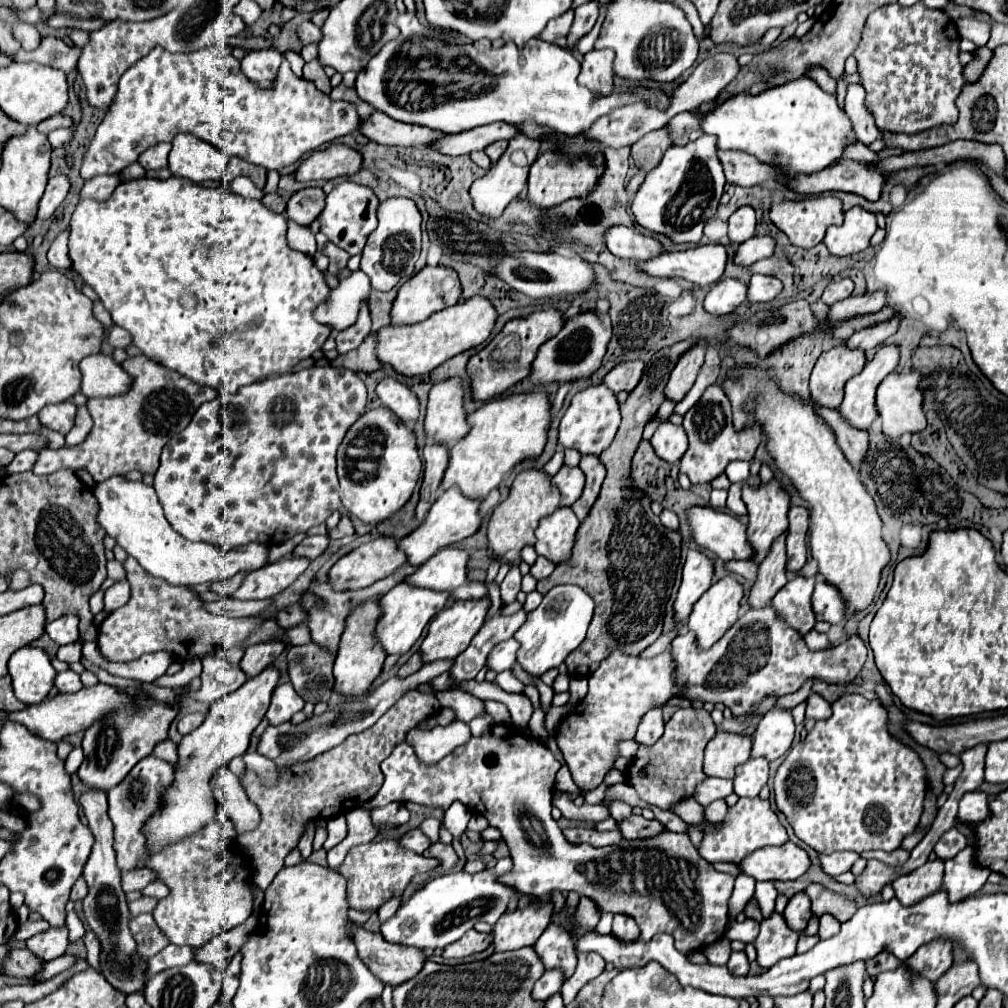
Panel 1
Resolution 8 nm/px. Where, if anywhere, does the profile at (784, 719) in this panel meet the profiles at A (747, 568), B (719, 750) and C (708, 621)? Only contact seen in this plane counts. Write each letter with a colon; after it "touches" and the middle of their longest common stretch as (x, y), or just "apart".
A: apart
B: touches (750, 746)
C: apart

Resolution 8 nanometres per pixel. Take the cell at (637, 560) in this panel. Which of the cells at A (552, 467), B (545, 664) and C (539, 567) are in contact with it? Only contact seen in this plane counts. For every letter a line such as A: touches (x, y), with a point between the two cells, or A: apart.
A: apart
B: touches (592, 611)
C: touches (548, 575)

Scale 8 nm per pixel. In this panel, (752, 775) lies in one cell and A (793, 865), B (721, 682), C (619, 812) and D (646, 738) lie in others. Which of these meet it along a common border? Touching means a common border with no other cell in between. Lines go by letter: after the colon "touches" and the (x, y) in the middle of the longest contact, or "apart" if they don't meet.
A: apart
B: apart
C: apart
D: apart

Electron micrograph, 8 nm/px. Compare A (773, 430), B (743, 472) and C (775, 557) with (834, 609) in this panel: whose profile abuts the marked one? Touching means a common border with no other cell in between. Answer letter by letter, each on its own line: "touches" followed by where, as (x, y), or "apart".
A: touches (838, 592)
B: apart
C: apart

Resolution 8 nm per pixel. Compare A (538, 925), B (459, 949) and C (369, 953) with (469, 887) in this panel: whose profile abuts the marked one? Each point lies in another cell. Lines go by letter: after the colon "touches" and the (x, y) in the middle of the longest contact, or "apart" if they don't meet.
A: touches (499, 917)
B: touches (458, 939)
C: touches (398, 944)

